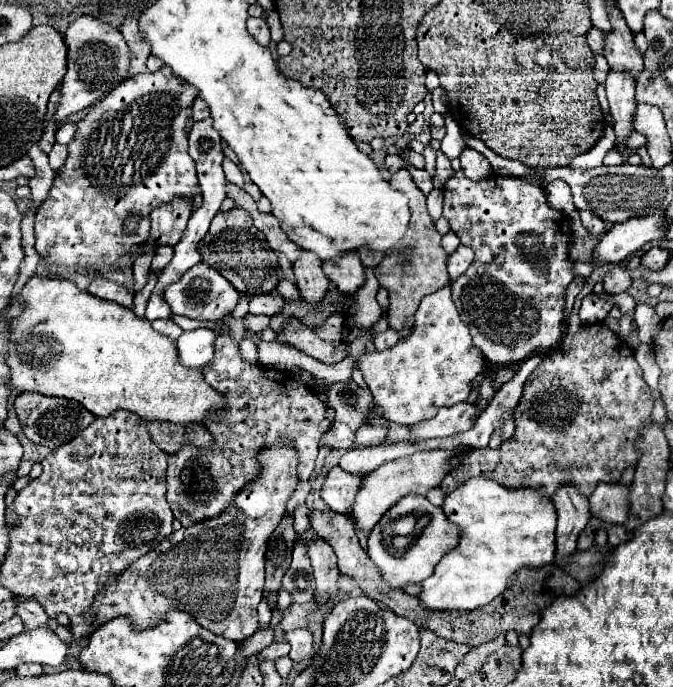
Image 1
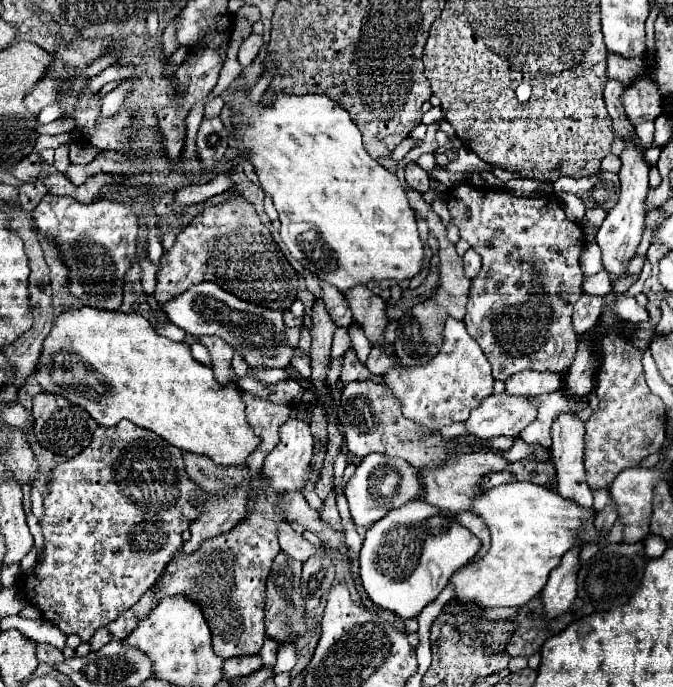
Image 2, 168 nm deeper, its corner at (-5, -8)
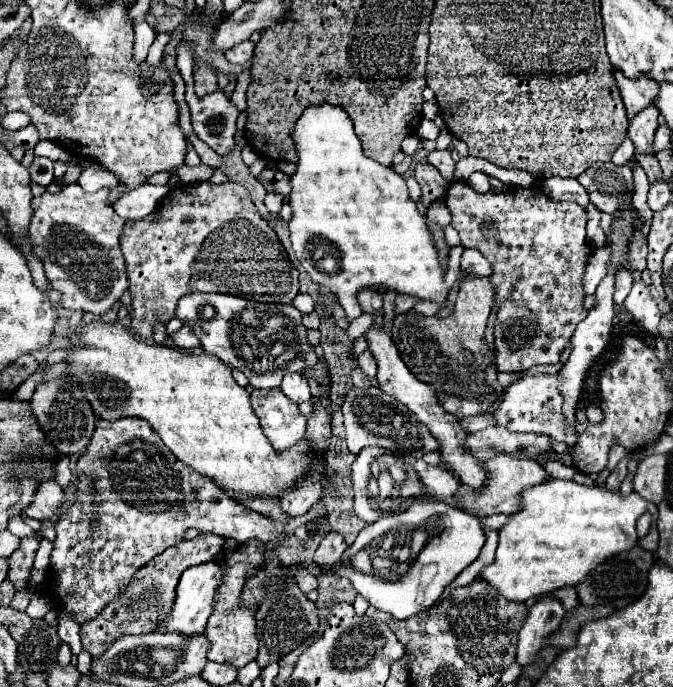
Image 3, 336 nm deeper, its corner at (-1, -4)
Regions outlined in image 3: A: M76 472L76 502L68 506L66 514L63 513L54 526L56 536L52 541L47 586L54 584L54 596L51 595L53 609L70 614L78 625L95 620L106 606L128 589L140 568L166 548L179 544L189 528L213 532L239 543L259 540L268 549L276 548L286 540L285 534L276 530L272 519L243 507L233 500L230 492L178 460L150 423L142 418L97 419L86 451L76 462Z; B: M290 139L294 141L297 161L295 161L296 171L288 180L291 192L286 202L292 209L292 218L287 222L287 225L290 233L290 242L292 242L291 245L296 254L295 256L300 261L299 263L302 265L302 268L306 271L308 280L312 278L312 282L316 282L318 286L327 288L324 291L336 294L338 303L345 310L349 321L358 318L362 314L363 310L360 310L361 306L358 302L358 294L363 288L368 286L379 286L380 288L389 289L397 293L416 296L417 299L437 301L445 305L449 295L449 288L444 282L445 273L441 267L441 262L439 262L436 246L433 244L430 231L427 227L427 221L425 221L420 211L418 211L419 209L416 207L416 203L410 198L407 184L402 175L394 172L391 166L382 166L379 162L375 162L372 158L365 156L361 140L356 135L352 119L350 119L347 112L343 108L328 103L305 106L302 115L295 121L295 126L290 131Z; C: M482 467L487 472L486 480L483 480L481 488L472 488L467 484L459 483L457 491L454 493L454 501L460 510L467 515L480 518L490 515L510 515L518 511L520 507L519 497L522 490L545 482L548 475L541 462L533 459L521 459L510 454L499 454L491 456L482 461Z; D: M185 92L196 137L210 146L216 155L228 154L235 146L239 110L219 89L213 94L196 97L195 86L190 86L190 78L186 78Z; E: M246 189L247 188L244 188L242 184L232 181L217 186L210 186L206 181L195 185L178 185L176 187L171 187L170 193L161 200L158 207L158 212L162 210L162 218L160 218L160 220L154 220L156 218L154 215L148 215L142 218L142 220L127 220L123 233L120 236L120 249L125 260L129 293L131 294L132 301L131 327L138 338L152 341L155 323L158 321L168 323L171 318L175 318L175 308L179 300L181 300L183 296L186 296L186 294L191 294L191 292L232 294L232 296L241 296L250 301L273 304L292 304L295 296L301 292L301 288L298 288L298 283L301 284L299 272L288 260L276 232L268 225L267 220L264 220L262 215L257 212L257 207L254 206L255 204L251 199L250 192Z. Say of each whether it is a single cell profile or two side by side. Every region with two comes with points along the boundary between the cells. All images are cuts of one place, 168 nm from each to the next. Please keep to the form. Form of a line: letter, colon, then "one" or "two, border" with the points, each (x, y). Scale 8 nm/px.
A: one
B: one
C: one
D: one
E: one

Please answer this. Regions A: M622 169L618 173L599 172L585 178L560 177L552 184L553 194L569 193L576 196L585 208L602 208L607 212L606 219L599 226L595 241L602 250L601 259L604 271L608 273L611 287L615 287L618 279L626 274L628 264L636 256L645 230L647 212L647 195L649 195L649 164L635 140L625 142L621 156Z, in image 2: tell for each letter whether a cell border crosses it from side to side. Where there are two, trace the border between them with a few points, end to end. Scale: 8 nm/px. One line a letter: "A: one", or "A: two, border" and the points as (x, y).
A: two, border (618, 173), (617, 200), (607, 212)

